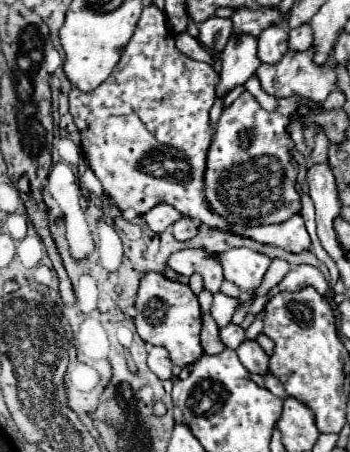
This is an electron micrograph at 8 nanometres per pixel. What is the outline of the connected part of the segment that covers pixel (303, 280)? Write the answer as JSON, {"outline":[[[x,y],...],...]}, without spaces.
{"outline":[[[303,264],[303,266],[293,268],[293,270],[273,288],[273,294],[279,294],[279,292],[283,292],[283,290],[287,290],[287,292],[299,292],[299,290],[305,288],[305,286],[313,286],[313,288],[317,288],[317,292],[321,292],[321,294],[325,296],[327,288],[329,288],[329,282],[325,280],[325,276],[323,276],[323,272],[321,272],[319,268]]]}

